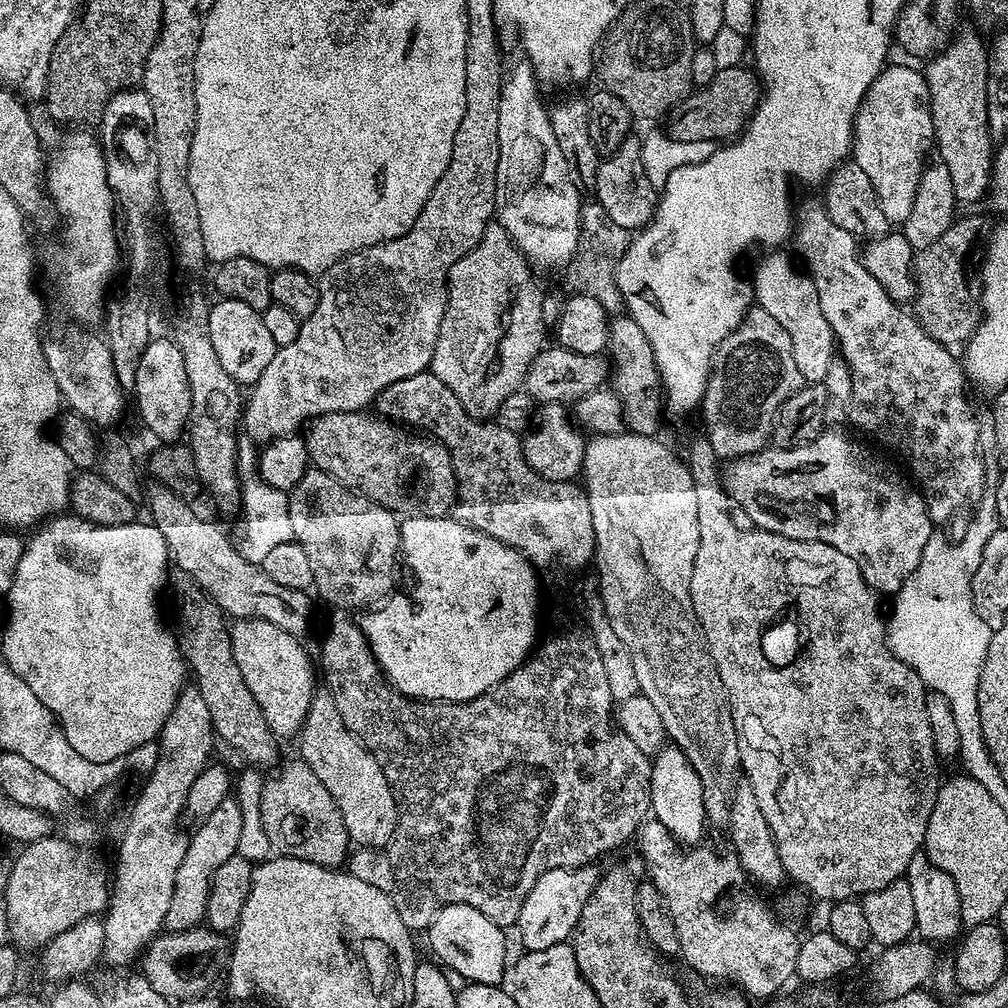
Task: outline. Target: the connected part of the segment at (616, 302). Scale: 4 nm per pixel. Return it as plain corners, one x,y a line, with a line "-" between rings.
584,202
580,205
580,233
574,239
576,252
566,269
568,280
572,283
571,291
602,302
609,314
619,313
624,308
624,299
618,290
616,267
629,246
629,229
618,226
618,222
614,222
600,204

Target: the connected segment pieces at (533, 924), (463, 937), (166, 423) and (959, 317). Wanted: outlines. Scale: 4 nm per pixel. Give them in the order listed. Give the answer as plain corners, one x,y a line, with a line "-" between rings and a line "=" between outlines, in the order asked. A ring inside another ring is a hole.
596,866
546,870
546,874
534,882
530,894
526,894
526,902
522,902
518,929
520,928
520,940
525,944
523,947
533,952
546,950
546,946
565,943
575,933
582,906
586,906
601,875
601,869
596,869
=
451,904
438,910
438,914
426,929
426,935
433,954
437,956
433,957
447,971
457,971
464,981
499,985
503,976
505,979
506,965
509,963
508,944
504,941
505,929
490,922
490,918
474,910
474,906
-
504,963
506,963
505,968
=
149,339
140,355
136,371
136,408
144,424
160,442
176,442
185,435
190,418
190,382
186,382
186,366
182,366
182,350
175,339
=
980,216
959,217
946,232
929,246
919,249
913,259
916,299
912,310
928,336
947,348
967,343
979,324
977,309
970,306
970,288
966,262
972,246
984,226

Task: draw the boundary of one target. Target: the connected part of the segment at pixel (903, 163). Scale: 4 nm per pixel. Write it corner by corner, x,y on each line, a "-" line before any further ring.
889,63
874,78
870,90
860,103
852,124
854,163
862,166
874,194
882,206
882,214
896,226
903,226
914,207
918,178
926,167
924,151
933,143
930,90
923,71
908,64

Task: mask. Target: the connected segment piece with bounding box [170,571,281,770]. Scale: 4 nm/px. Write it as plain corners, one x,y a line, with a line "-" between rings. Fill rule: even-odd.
177,571
171,577
170,588
176,591
176,600
180,603
180,655
184,658
187,671
196,675
194,686
199,689
206,706
210,706
213,733
219,739
221,736
246,760
244,762
267,770
272,763
275,765
281,759
276,749
278,738
270,730
266,714
262,714
262,706
258,706
254,694
250,694
242,678
242,670
238,670
238,662
234,662
232,634
226,613
184,572

